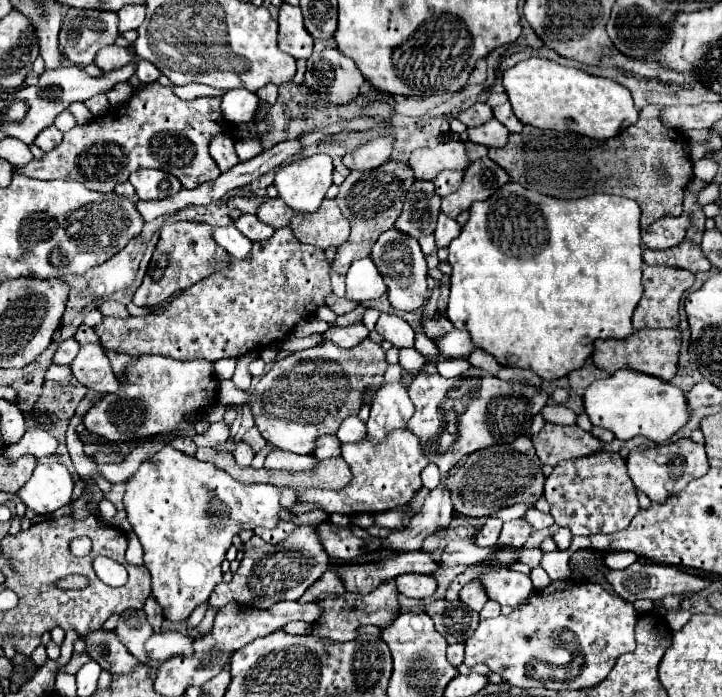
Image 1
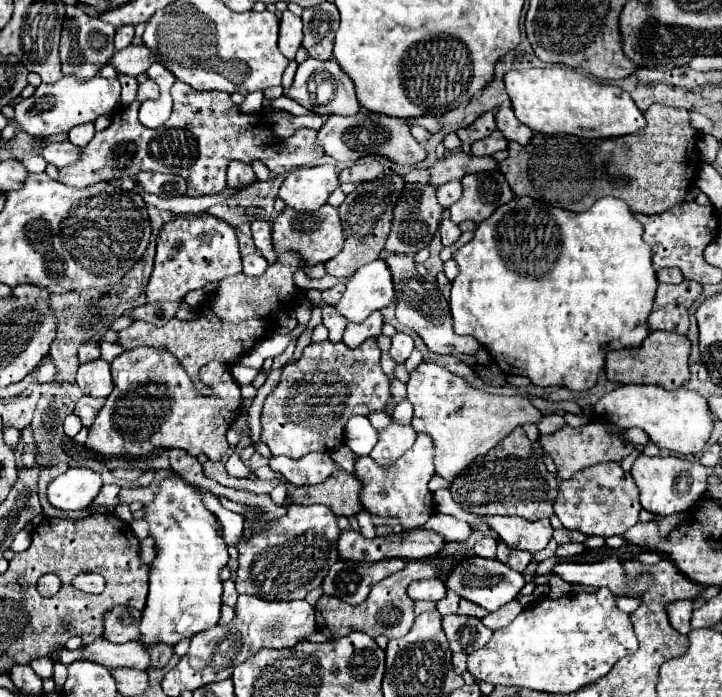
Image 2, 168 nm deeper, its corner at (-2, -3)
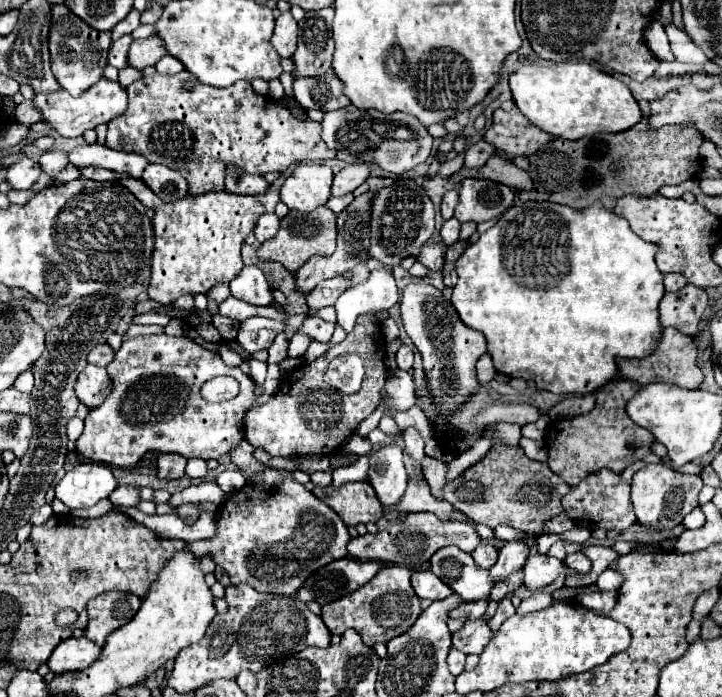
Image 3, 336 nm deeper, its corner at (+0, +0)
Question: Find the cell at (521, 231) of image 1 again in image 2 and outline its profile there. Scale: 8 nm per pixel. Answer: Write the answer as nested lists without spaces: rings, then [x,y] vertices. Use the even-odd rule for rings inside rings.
[[[515,197],[509,203],[501,205],[495,209],[495,213],[481,221],[473,233],[473,239],[459,247],[453,253],[453,259],[459,267],[457,279],[451,283],[451,317],[453,317],[453,331],[459,335],[471,335],[475,337],[491,355],[491,359],[499,365],[503,373],[509,375],[525,375],[529,377],[535,385],[549,387],[549,385],[563,385],[573,391],[585,391],[591,389],[597,381],[597,373],[605,367],[605,353],[609,349],[623,349],[623,347],[633,347],[641,345],[641,341],[649,335],[647,327],[647,315],[653,305],[655,289],[657,289],[657,277],[653,263],[651,263],[651,249],[649,245],[641,239],[643,229],[641,223],[635,219],[631,213],[629,205],[617,197],[601,197],[595,201],[595,205],[583,213],[571,213],[565,209],[555,209],[555,207],[545,207],[531,197]]]

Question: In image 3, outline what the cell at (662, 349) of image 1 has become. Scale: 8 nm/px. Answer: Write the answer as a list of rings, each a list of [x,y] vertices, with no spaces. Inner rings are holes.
[[[665,328],[663,330],[663,338],[657,346],[657,350],[641,360],[619,360],[619,374],[623,378],[629,378],[633,382],[639,384],[651,384],[651,382],[667,382],[667,384],[677,384],[681,388],[691,388],[697,390],[703,382],[703,372],[697,366],[697,346],[695,340],[675,328]],[[647,372],[649,372],[649,380],[647,380]]]

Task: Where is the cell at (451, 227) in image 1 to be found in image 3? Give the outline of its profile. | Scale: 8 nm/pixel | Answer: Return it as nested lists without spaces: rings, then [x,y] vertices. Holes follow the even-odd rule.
[[[455,218],[443,222],[441,238],[443,238],[443,242],[445,242],[447,246],[453,246],[455,242],[459,242],[459,228],[461,228],[461,224],[459,224]]]

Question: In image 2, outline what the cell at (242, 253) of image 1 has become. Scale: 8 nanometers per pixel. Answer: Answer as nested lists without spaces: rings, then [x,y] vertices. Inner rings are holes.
[[[249,253],[249,255],[243,255],[243,273],[245,275],[261,275],[265,269],[267,269],[267,261],[265,257],[261,257],[259,253]]]

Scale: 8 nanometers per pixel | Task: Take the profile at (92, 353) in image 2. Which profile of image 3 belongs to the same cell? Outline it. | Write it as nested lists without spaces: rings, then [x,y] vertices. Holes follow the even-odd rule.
[[[109,344],[95,346],[95,350],[91,350],[89,354],[89,362],[97,366],[107,366],[109,362],[113,362],[113,358],[115,358],[115,350]]]

